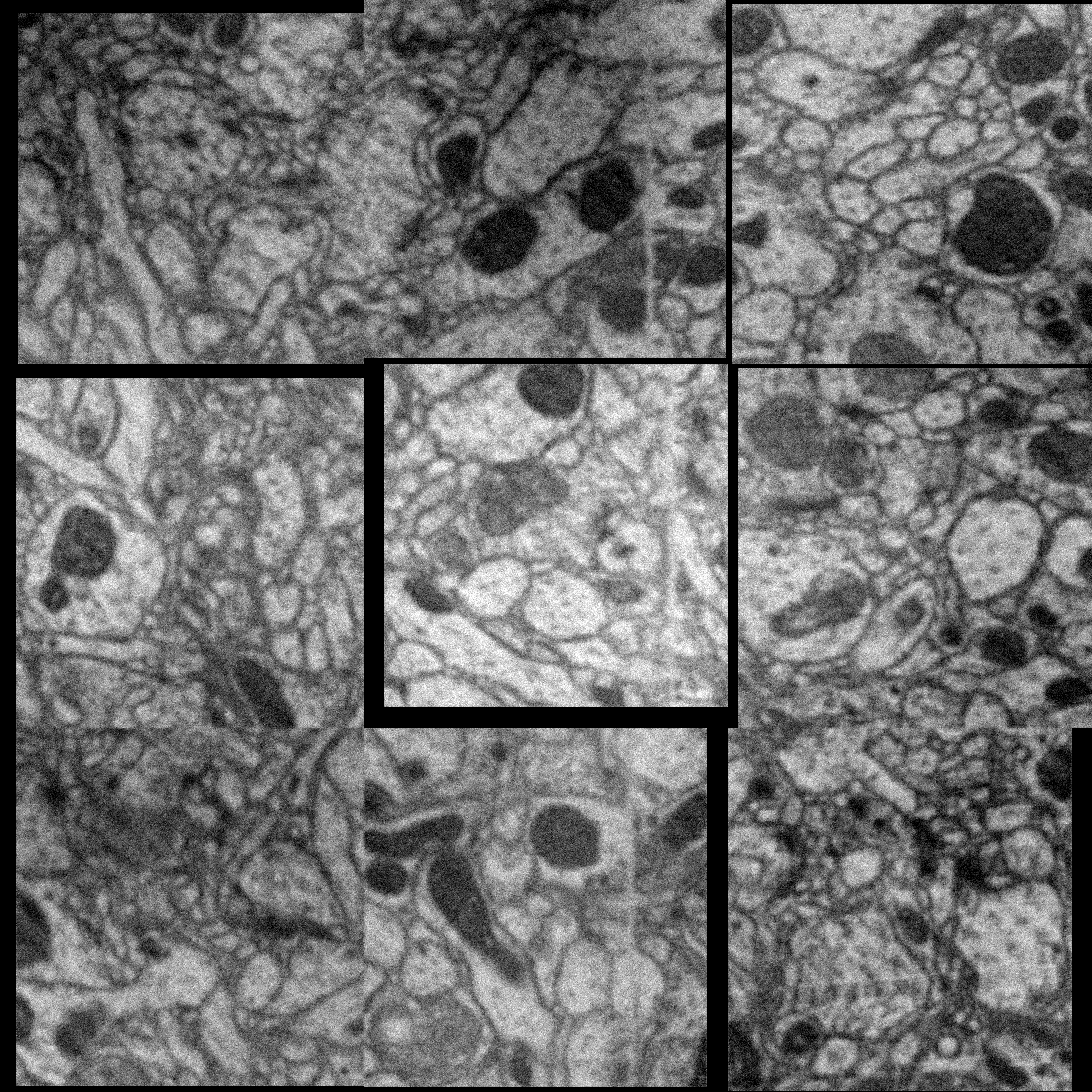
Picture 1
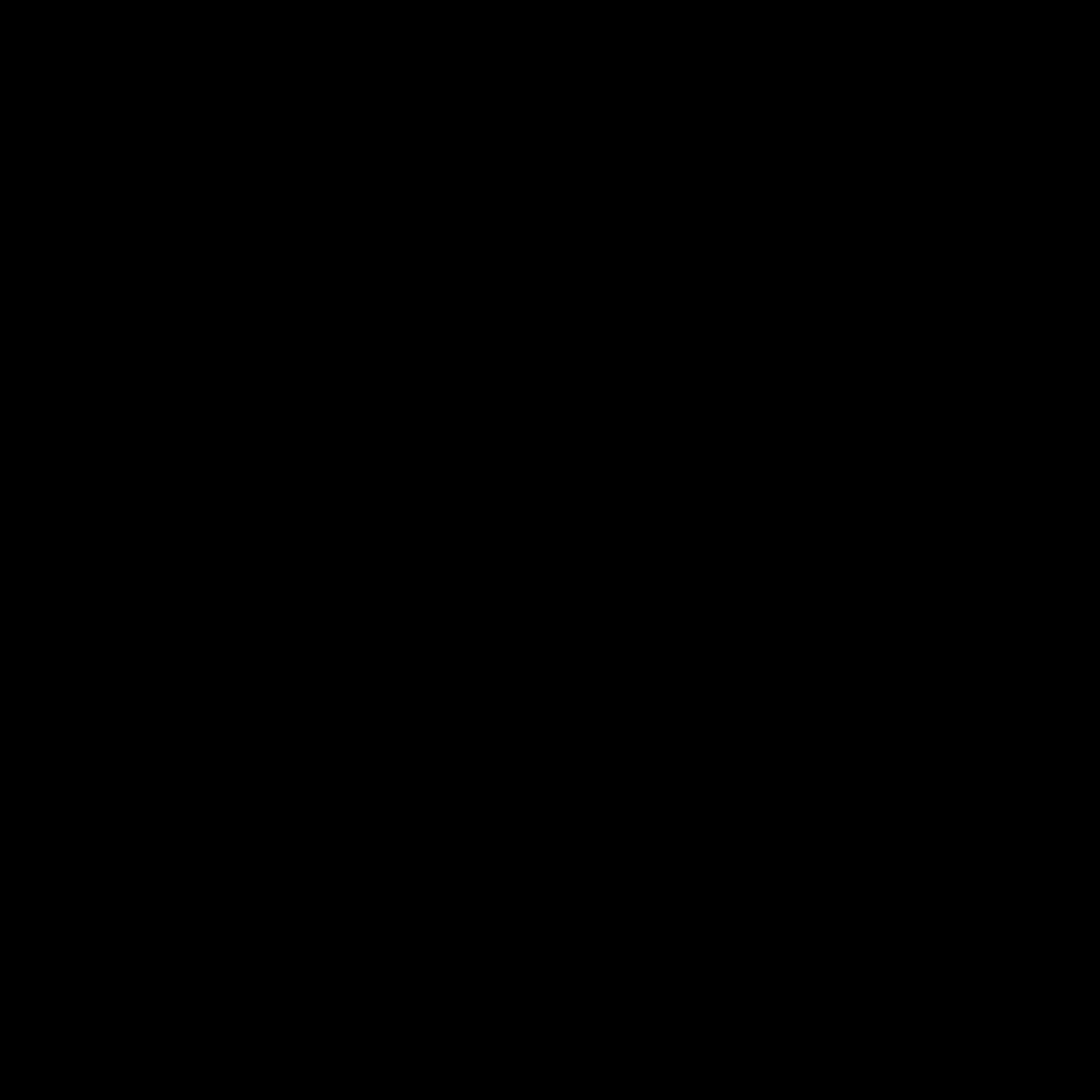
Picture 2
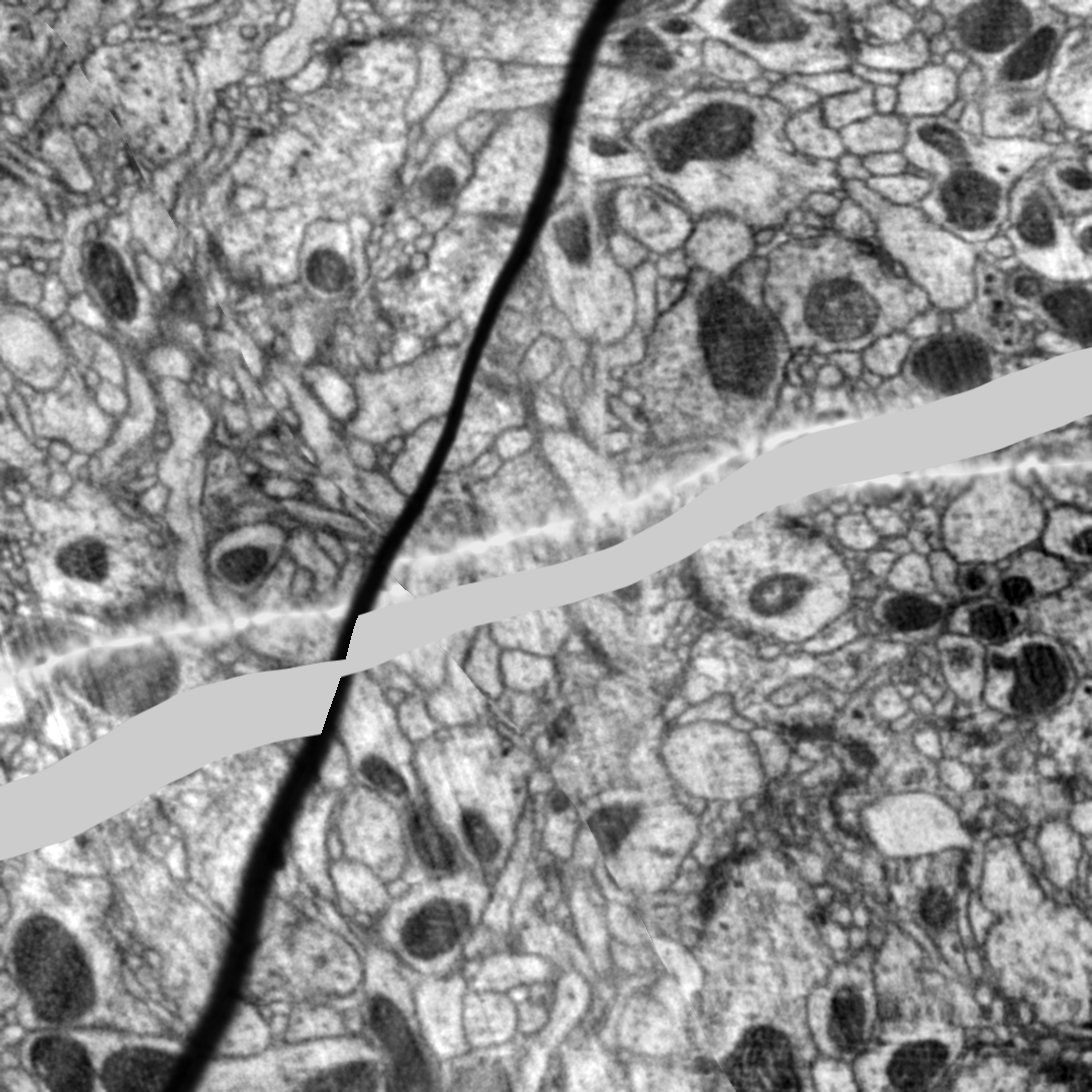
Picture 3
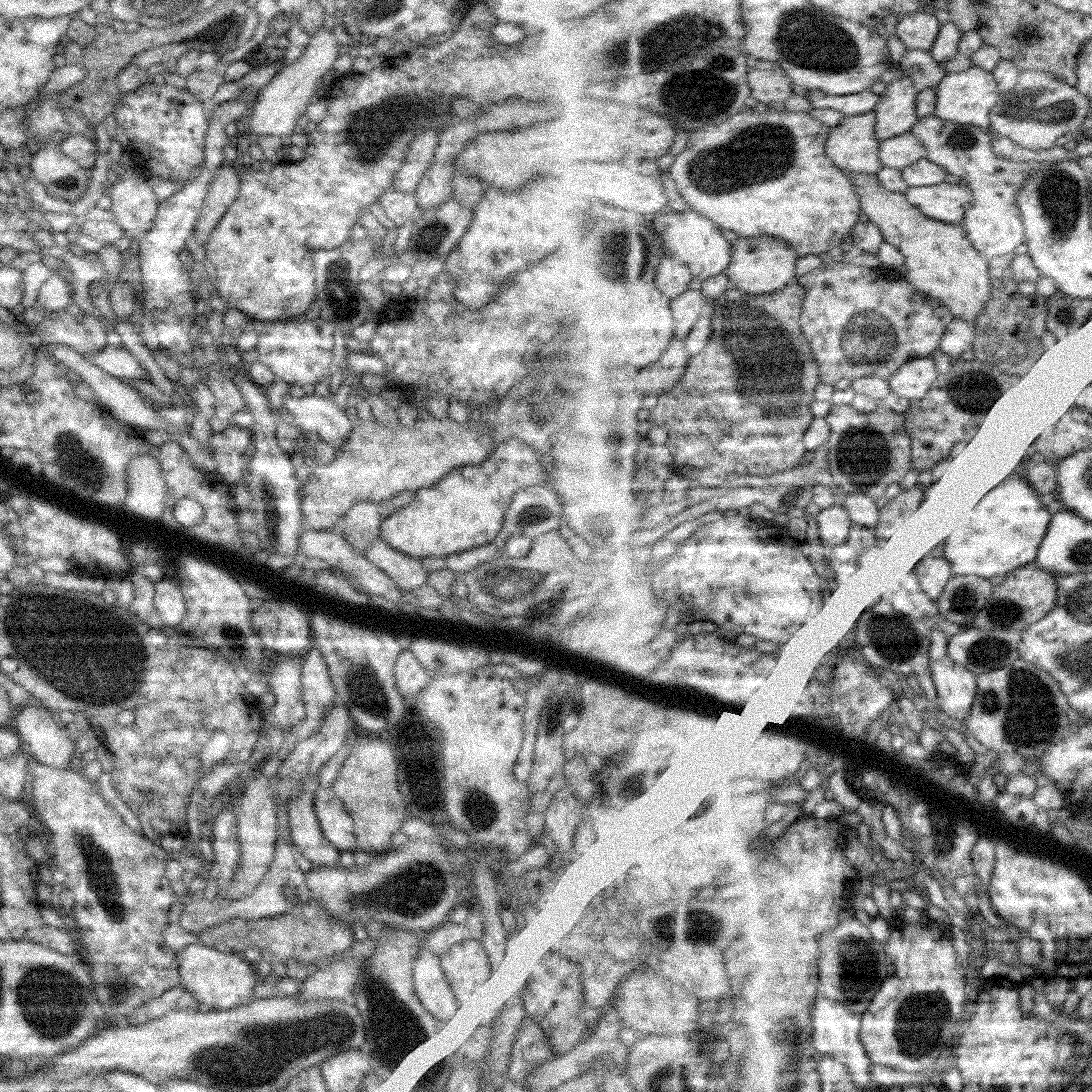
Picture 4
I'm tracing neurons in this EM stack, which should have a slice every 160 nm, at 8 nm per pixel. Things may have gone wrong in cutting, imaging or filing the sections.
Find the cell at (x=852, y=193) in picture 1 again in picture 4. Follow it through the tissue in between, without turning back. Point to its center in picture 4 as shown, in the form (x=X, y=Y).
(x=853, y=146)

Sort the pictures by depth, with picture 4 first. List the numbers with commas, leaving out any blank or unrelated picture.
4, 3, 1

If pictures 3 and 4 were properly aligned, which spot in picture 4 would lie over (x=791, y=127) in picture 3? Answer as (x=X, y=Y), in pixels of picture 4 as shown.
(x=829, y=153)

